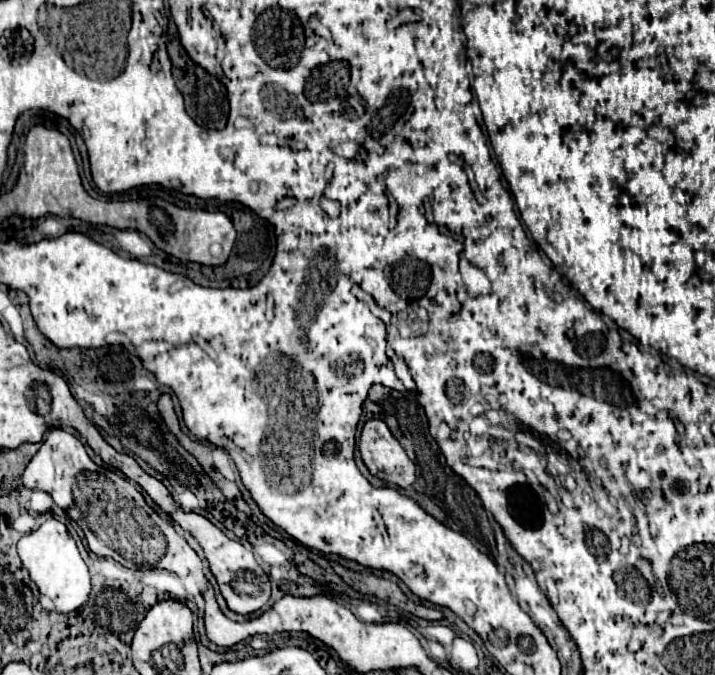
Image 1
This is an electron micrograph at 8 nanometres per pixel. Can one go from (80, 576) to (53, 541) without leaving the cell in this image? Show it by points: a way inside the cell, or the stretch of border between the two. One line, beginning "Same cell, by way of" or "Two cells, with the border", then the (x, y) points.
Same cell, by way of (61, 560)

